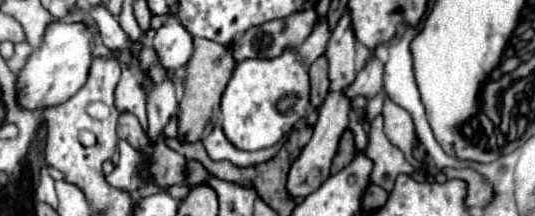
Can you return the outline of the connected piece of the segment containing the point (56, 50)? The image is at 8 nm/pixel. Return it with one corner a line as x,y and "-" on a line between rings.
52,24
48,26
48,34
44,34
42,46
30,54
26,66
20,70
16,88
16,102
24,110
44,110
64,104
72,98
80,86
86,82
88,66
92,62
90,54
92,46
92,28
86,24

